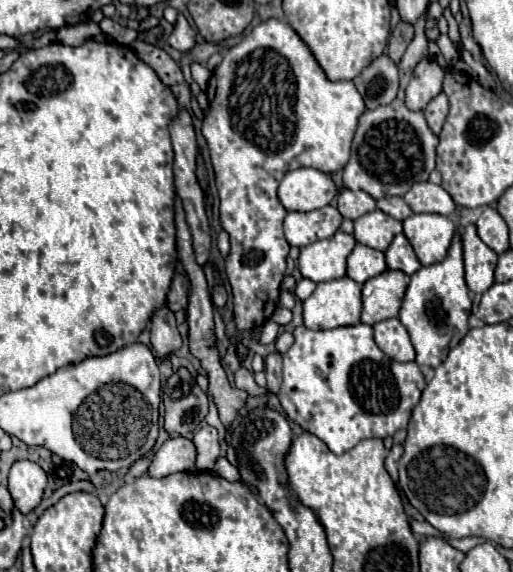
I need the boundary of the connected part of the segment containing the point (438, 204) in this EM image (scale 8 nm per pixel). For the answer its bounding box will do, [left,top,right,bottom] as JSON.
[404,181,456,215]

